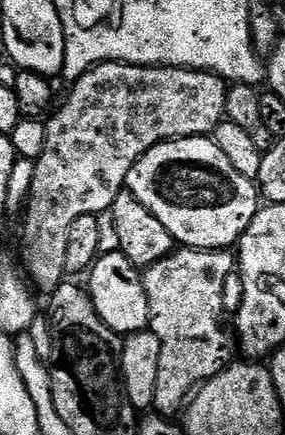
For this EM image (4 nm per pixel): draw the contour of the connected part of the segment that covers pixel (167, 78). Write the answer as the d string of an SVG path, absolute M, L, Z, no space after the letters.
M103 62L100 66L94 66L92 70L88 70L84 76L76 79L70 86L73 87L70 88L65 103L59 108L57 106L48 115L45 122L46 136L43 152L35 160L27 205L23 210L25 231L21 234L21 262L25 265L26 272L29 273L30 280L28 279L28 281L34 287L37 285L45 293L45 296L52 296L62 282L66 281L69 229L75 224L75 220L79 220L79 216L87 216L88 214L101 216L104 215L104 210L105 213L112 211L115 196L119 196L121 191L126 189L125 181L131 168L148 150L155 148L160 142L173 142L176 138L203 138L212 135L213 129L221 122L226 121L225 109L227 108L227 92L229 91L225 79L219 77L218 74L212 74L209 70L185 70L182 66L131 66L128 62Z

